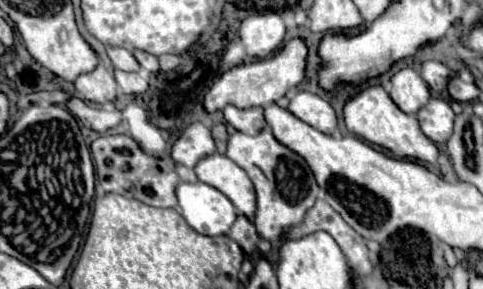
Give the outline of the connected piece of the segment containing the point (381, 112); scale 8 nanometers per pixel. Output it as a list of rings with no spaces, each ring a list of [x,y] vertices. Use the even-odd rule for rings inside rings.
[[[383,87],[363,89],[357,97],[347,101],[347,105],[343,109],[343,117],[345,117],[347,129],[353,135],[391,151],[395,157],[413,159],[413,161],[421,161],[421,163],[435,163],[439,157],[437,145],[433,141],[429,141],[429,137],[423,135],[423,131],[419,129],[417,117],[403,113],[393,103],[393,99],[387,95],[387,91]]]

